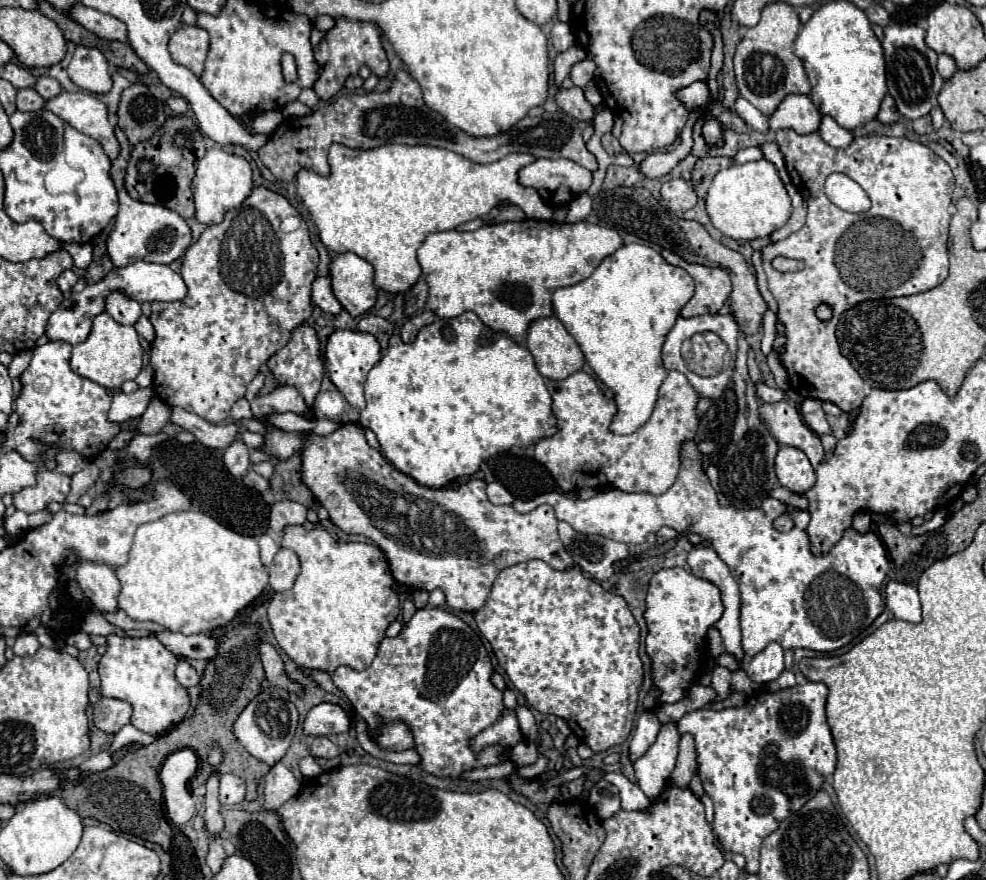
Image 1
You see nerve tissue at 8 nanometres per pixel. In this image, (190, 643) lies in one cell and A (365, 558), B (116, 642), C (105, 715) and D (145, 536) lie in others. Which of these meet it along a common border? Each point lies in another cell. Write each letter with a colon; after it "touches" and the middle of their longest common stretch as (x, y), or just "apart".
A: apart
B: touches (166, 646)
C: apart
D: touches (189, 633)

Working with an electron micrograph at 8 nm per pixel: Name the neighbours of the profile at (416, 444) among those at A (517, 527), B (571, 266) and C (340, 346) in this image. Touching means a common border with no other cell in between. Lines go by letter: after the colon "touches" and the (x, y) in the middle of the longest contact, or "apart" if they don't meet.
A: touches (408, 475)
B: touches (483, 323)
C: touches (365, 381)

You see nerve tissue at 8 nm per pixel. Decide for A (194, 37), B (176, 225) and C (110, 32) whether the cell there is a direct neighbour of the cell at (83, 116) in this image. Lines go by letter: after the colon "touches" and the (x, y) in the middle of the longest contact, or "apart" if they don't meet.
A: apart
B: touches (117, 142)
C: apart

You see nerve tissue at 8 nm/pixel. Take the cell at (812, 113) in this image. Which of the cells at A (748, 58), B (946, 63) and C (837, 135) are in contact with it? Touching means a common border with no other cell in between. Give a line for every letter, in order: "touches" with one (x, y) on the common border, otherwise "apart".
A: touches (784, 97)
B: apart
C: touches (819, 122)

